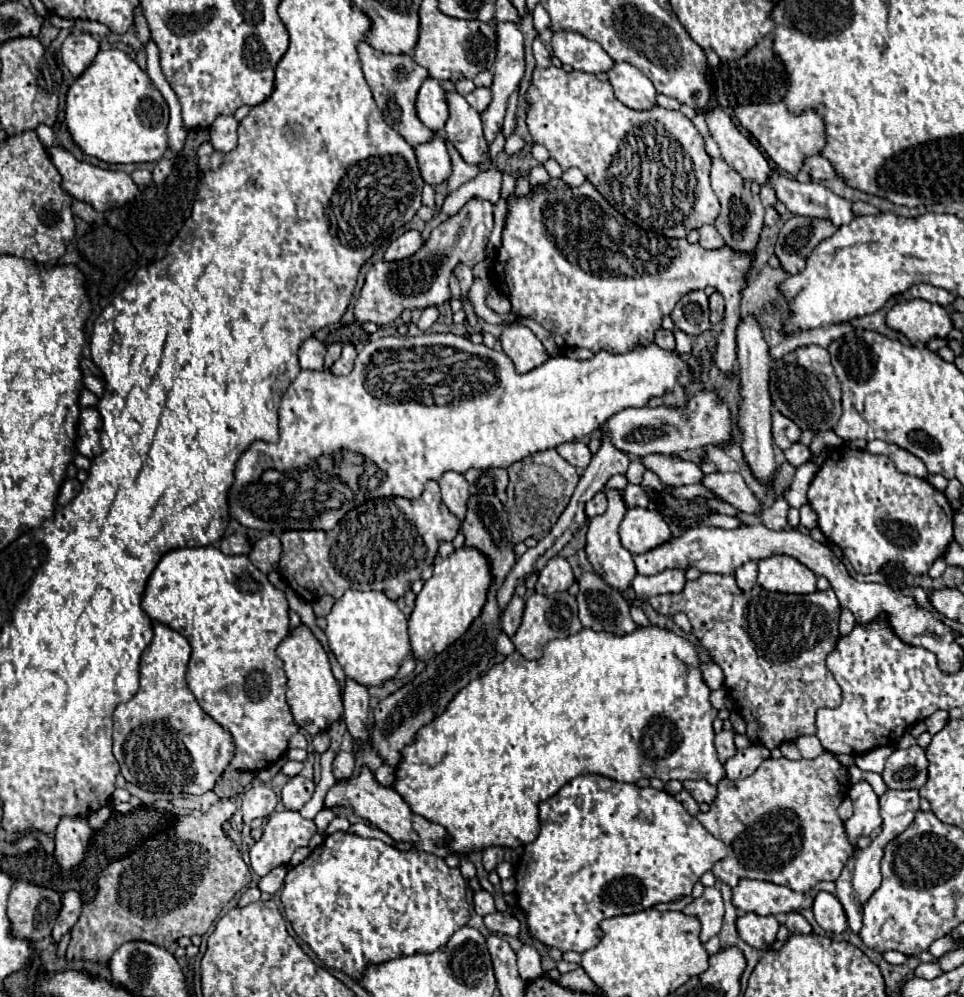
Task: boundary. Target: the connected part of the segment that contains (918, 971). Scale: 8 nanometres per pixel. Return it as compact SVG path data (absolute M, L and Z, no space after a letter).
M921 962L921 964L913 970L913 974L915 974L917 978L927 978L927 980L931 980L931 978L935 978L935 976L939 976L939 974L943 974L943 972L941 972L939 964L925 964L925 962Z

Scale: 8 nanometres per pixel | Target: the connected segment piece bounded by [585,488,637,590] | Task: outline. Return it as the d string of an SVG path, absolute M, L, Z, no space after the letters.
M605 488L607 492L607 498L609 498L609 508L605 514L597 516L597 518L591 518L589 520L589 530L587 530L587 544L585 544L585 552L587 552L587 560L591 562L593 566L593 572L599 574L609 586L613 588L629 588L631 580L635 578L637 570L635 570L635 564L633 564L633 556L631 552L627 552L621 542L619 542L619 534L617 534L617 528L625 516L625 502L623 502L623 492L621 490L613 490L613 488Z

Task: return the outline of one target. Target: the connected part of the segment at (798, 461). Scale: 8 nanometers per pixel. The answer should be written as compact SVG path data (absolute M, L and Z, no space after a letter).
M795 442L791 448L785 450L785 458L793 464L793 466L801 466L805 462L811 460L811 452L807 446L803 446L801 442Z

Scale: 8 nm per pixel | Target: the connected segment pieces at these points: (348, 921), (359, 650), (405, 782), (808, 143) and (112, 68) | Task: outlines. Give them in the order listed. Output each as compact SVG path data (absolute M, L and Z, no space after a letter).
M335 832L317 846L299 866L285 876L281 902L295 934L329 966L359 980L367 964L381 964L419 952L435 952L469 920L465 880L459 868L449 868L445 858L411 848L401 852L381 840Z
M347 590L331 608L327 614L327 628L323 630L329 642L329 648L333 650L337 662L345 670L347 678L363 684L363 686L379 686L387 678L393 678L403 662L405 656L409 656L409 634L407 634L407 616L397 608L393 600L383 596L381 592L359 592L359 590Z
M647 626L639 628L633 634L627 636L613 636L607 632L593 632L589 628L583 628L579 634L551 640L545 650L543 658L539 660L527 660L519 652L513 652L505 658L505 662L495 664L487 674L471 680L463 690L457 692L457 696L447 704L445 712L433 718L429 724L417 730L415 740L401 750L401 760L395 766L395 792L409 804L413 814L423 816L425 820L439 824L447 830L451 838L447 838L445 846L451 852L475 852L485 850L489 846L507 846L517 848L531 844L539 834L539 808L537 804L551 798L563 784L573 780L581 774L601 774L605 778L617 780L617 782L637 782L639 778L659 778L663 782L669 780L707 780L709 784L717 786L719 780L725 778L723 764L717 758L715 744L713 744L713 720L717 718L717 710L709 702L709 686L703 682L703 676L699 672L699 656L697 648L687 642L685 638L663 630L659 626Z
M785 102L737 104L733 110L739 124L751 132L751 136L759 142L759 146L767 152L767 156L791 176L797 176L805 158L817 156L825 148L825 122L815 110L803 110L801 114L793 114L787 110Z
M119 48L99 50L89 68L69 86L65 122L85 154L109 164L157 162L167 150L167 104L147 72Z

